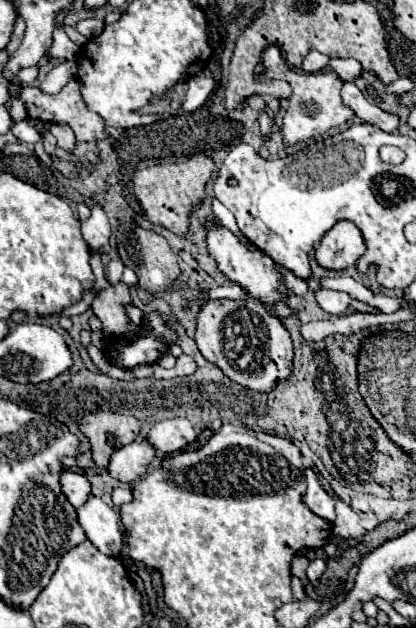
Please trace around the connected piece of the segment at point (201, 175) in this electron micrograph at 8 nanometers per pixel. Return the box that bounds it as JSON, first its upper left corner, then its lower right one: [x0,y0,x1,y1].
[133,156,215,234]

